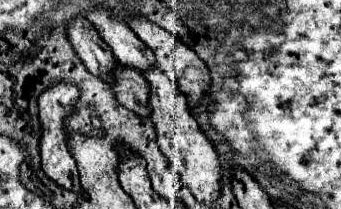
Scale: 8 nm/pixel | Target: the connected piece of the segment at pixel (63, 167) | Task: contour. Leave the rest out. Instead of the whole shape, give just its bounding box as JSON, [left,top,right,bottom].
[39,81,81,193]

